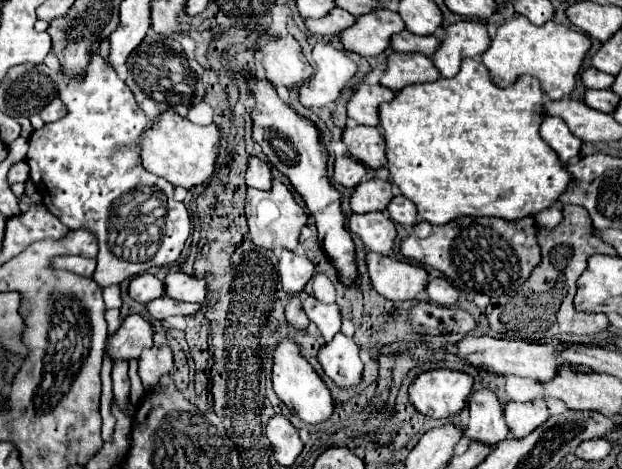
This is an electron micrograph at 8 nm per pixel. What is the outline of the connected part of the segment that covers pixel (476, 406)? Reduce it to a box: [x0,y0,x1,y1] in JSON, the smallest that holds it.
[464,389,508,447]

